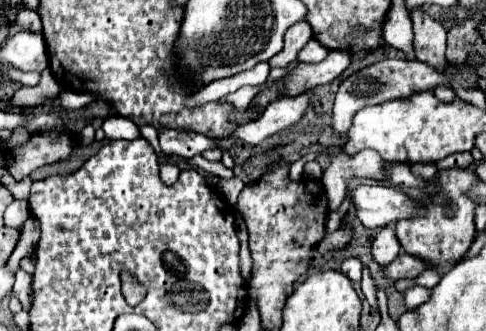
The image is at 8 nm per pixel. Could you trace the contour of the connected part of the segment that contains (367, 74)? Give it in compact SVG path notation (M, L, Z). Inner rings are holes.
M383 60L377 64L371 64L355 74L351 74L347 80L341 82L337 96L335 96L335 106L333 106L333 132L335 136L343 136L347 134L349 122L355 116L357 110L361 110L363 106L371 106L371 104L383 104L387 100L397 100L397 98L409 98L413 92L421 92L421 90L431 90L439 84L449 86L449 80L445 78L445 74L439 74L437 70L433 70L431 66L413 60Z

